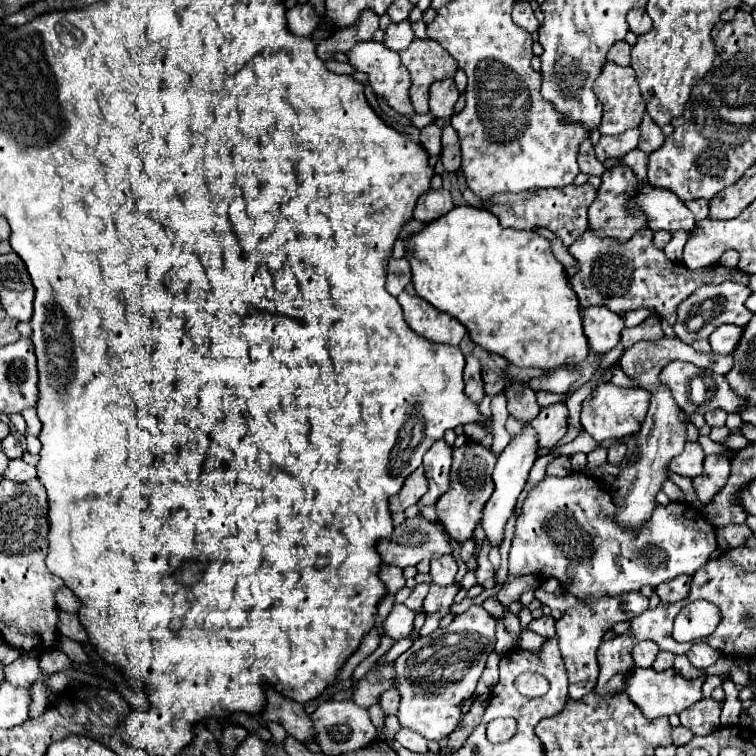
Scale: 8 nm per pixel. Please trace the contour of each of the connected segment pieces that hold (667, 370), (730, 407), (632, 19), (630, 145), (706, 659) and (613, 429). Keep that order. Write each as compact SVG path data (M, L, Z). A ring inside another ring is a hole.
M670 361L662 371L660 371L660 381L670 387L676 403L688 413L688 399L690 399L690 379L698 375L700 369L690 363L682 361Z
M708 371L708 375L710 375L714 381L716 381L716 393L712 391L712 397L710 399L706 399L704 403L706 403L706 407L702 409L702 413L704 411L708 411L708 409L724 409L724 411L734 411L734 409L738 409L740 405L742 405L742 401L740 401L740 397L736 397L734 393L732 393L732 389L728 387L728 382L726 381L723 375L718 375L714 372Z
M632 9L628 11L628 25L630 25L630 31L634 31L636 35L644 35L652 29L652 19L644 9Z
M630 129L628 133L622 133L622 135L600 137L600 141L596 145L598 161L604 163L606 159L624 157L626 153L630 153L632 149L638 147L638 137L640 137L640 129Z
M694 643L686 655L688 655L690 663L692 663L696 669L706 669L706 667L710 667L712 663L716 663L716 659L720 657L720 651L712 649L712 647L706 645L706 643Z
M614 383L598 385L588 399L582 403L582 427L588 431L598 443L608 439L618 439L630 433L638 433L642 421L650 407L650 393L644 389L624 389Z

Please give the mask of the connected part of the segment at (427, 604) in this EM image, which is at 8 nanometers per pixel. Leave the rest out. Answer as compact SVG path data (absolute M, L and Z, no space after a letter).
M430 585L430 593L426 595L424 599L424 611L426 613L434 613L434 611L446 611L454 597L458 593L458 587L456 585L448 585L448 587L440 587L440 585Z

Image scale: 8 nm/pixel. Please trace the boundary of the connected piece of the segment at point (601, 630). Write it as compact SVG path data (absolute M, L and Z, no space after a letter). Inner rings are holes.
M636 593L636 603L630 603L626 597L602 597L596 601L586 601L586 605L576 605L564 611L564 617L556 621L556 637L560 643L560 653L566 665L568 681L578 683L584 681L584 693L590 693L596 687L598 679L598 661L596 649L602 641L602 635L618 621L630 621L632 617L644 613L648 609L648 597Z

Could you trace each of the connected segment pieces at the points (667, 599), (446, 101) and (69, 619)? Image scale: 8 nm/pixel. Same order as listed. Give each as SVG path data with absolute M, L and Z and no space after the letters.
M678 575L670 581L664 581L660 587L656 587L656 591L662 603L676 603L688 595L690 583L692 583L692 575Z
M442 79L436 81L430 87L430 113L438 119L446 119L454 113L454 105L460 97L460 91L454 83L454 79Z
M60 611L59 617L60 623L58 623L58 631L60 635L70 637L70 639L74 639L78 643L88 643L88 633L82 627L82 623L80 623L80 619L78 619L76 613Z

